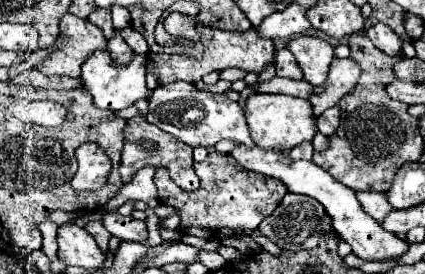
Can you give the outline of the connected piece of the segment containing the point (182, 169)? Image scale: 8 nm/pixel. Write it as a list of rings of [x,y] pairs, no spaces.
[[[133,116],[127,120],[127,126],[125,126],[125,144],[123,144],[121,166],[119,166],[119,174],[123,182],[129,182],[135,176],[135,172],[143,166],[155,166],[155,168],[163,166],[171,170],[169,174],[173,176],[173,182],[177,182],[177,186],[183,190],[197,190],[199,186],[199,178],[193,170],[191,148],[185,146],[185,142],[181,142],[179,138],[173,138],[171,134],[149,124],[143,116]]]

